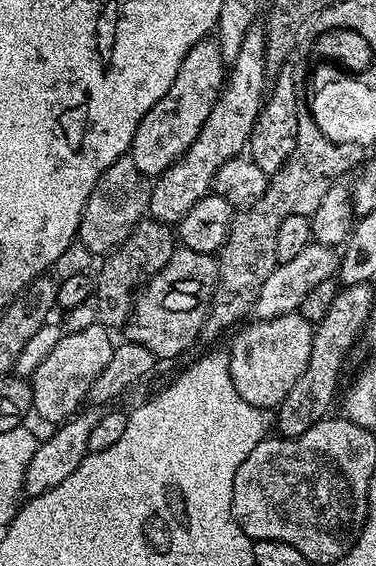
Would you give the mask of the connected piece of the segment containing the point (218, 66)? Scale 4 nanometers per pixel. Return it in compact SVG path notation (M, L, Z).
M212 38L199 40L186 58L182 58L182 66L178 66L170 90L146 110L142 122L138 122L138 130L134 130L130 155L143 176L160 176L181 154L190 150L194 138L198 138L202 126L206 126L206 118L210 118L210 110L214 110L214 102L219 100L225 81L226 62L219 43Z

